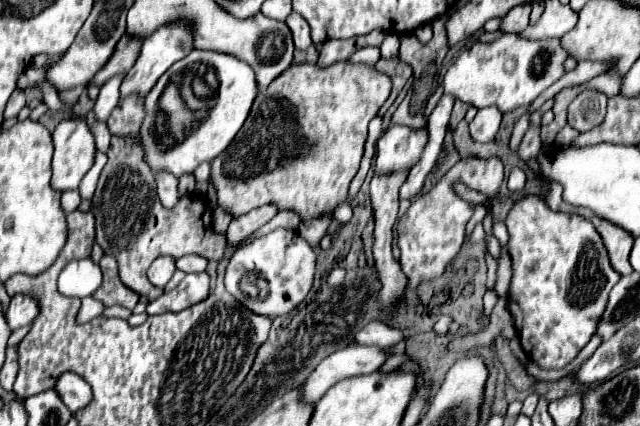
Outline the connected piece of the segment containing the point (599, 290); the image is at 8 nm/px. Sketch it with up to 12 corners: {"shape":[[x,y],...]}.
{"shape":[[527,196],[507,216],[525,354],[567,366],[621,278],[593,224]]}

